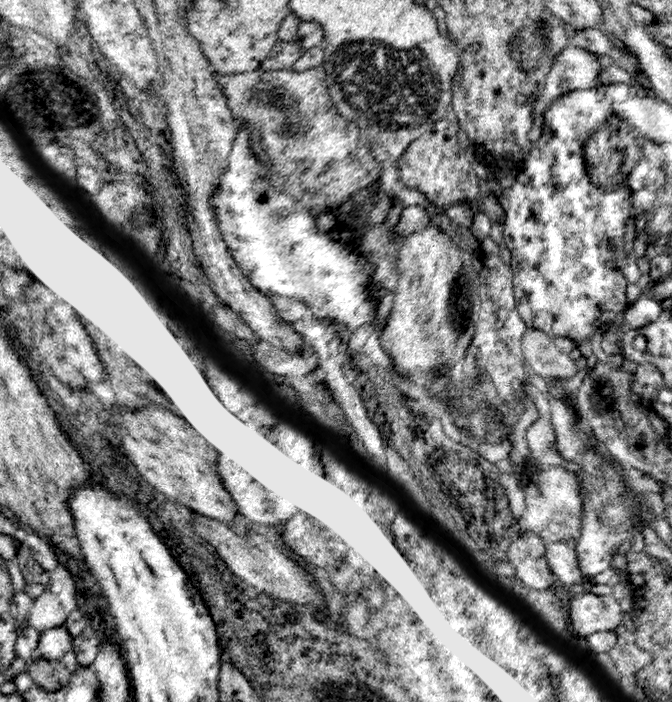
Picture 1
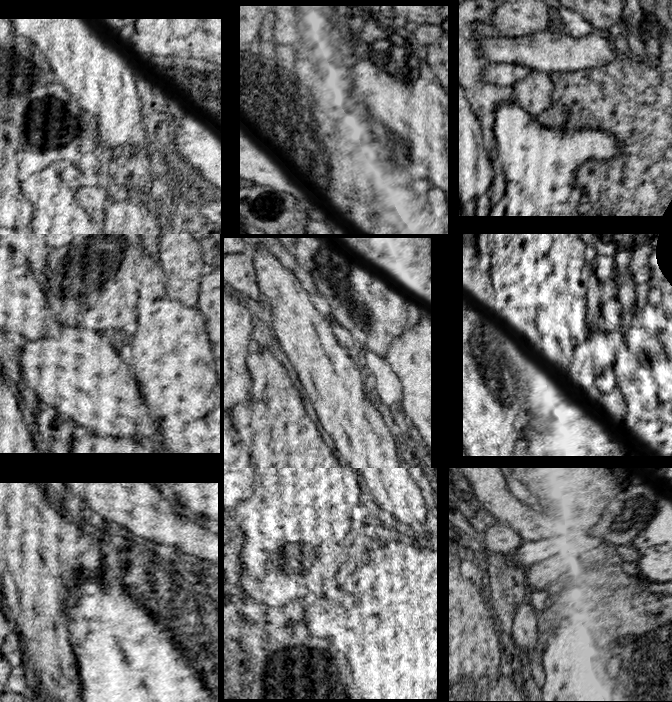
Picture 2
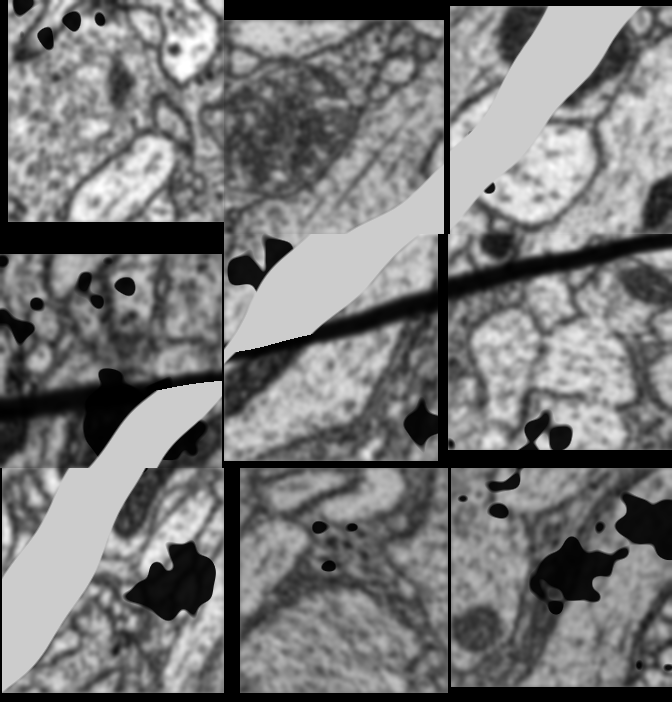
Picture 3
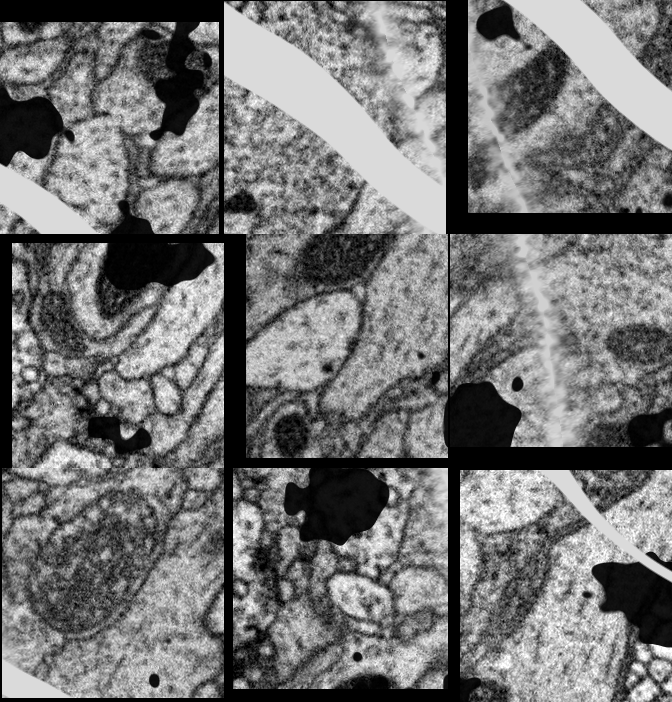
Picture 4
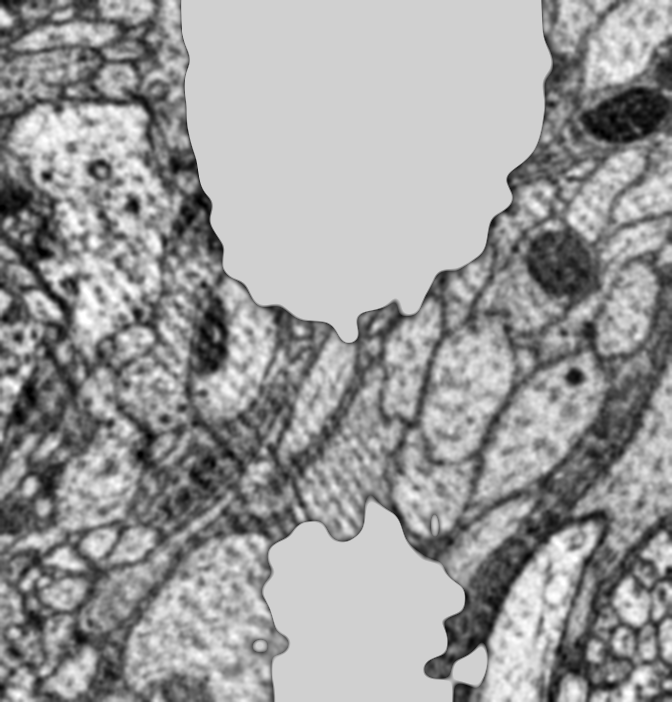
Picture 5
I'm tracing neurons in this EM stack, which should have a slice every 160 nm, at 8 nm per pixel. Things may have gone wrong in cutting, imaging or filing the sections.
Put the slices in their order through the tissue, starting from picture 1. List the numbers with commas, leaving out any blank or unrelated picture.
1, 5, 2, 4, 3

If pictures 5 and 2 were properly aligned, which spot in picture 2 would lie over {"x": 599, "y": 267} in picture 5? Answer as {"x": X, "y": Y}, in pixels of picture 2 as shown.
{"x": 64, "y": 264}

